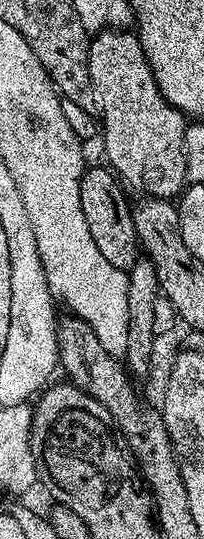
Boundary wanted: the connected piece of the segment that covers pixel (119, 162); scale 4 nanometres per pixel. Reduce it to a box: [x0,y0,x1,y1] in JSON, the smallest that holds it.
[89,30,188,198]

